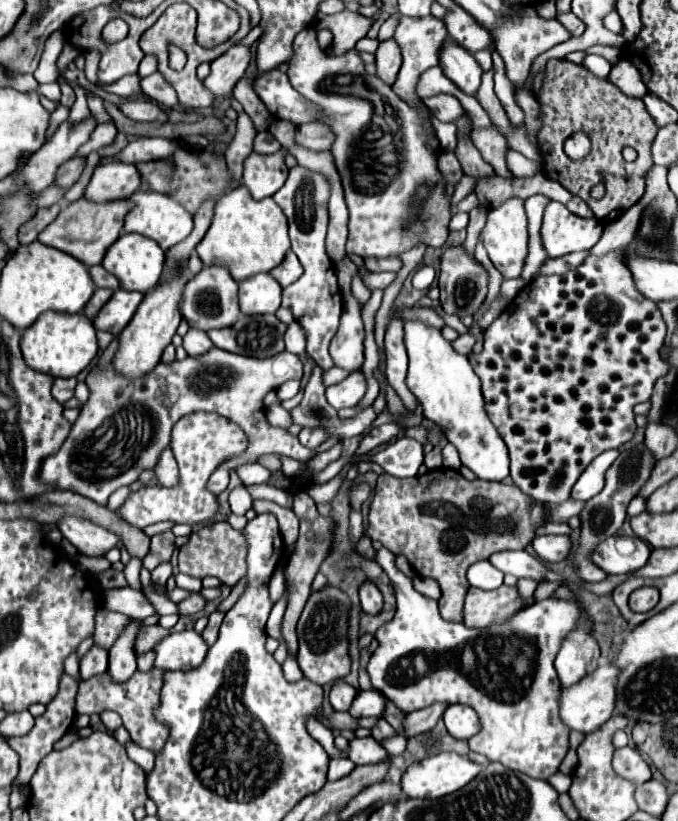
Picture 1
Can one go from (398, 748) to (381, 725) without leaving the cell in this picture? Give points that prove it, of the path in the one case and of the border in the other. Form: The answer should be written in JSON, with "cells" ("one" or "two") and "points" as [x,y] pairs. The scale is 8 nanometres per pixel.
{"cells":"two","points":[[379,741],[382,741],[387,737],[393,737],[397,733]]}

